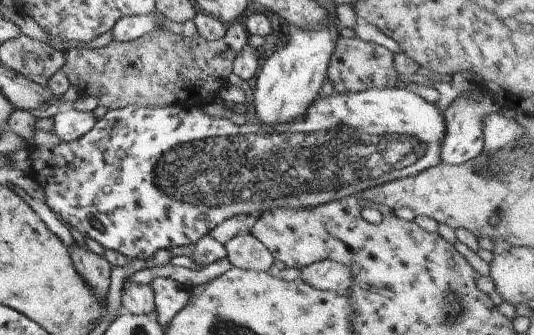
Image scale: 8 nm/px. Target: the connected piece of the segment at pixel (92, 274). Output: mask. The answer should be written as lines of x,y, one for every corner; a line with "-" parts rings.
77,243
67,248
73,268
94,292
98,301
105,302
107,287
109,286
110,264
102,257

